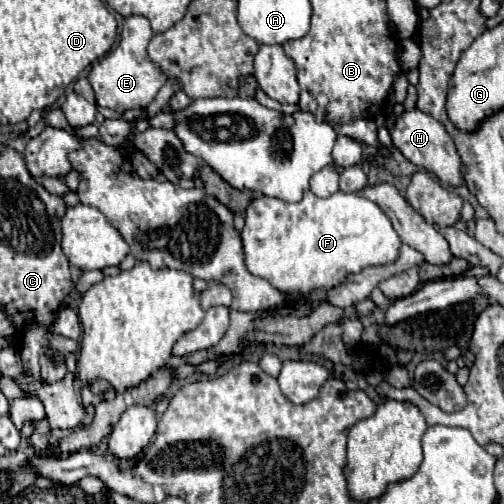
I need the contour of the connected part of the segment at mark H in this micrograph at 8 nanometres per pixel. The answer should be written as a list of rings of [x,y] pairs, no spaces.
[[[418,108],[412,112],[404,112],[394,124],[392,142],[412,164],[424,166],[428,172],[434,172],[444,184],[448,184],[448,186],[462,186],[464,184],[462,160],[460,160],[460,154],[454,146],[454,140],[444,130],[444,126],[440,122],[436,122],[432,116],[420,112]]]

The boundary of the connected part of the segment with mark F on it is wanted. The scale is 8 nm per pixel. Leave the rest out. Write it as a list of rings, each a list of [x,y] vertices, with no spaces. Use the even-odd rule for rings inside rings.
[[[306,190],[304,198],[296,204],[260,196],[250,202],[244,218],[246,224],[240,236],[248,272],[268,280],[286,296],[298,296],[290,304],[266,308],[268,316],[308,316],[326,304],[326,292],[340,286],[350,274],[396,260],[402,244],[378,204],[360,194],[340,190],[330,198],[318,198]]]

